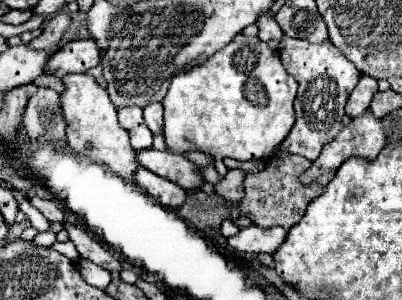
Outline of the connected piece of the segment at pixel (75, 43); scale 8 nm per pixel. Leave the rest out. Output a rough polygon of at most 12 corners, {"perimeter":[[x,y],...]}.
{"perimeter":[[92,38],[72,40],[48,60],[44,72],[62,78],[100,64]]}

